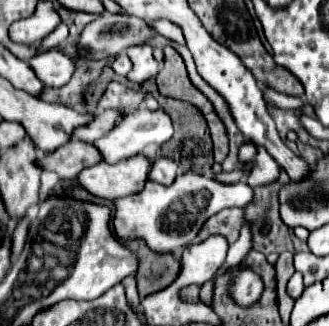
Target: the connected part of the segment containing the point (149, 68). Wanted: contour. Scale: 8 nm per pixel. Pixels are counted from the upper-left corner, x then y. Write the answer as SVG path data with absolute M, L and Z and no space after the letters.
M144 44L144 46L132 46L132 48L126 50L126 54L132 60L132 70L126 76L130 82L142 84L148 78L156 76L158 62L152 56L152 46L148 46L148 44Z

